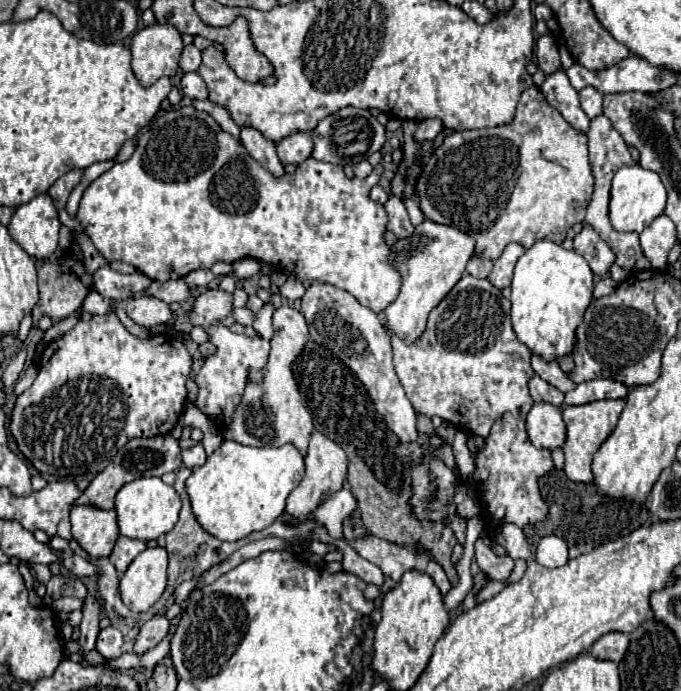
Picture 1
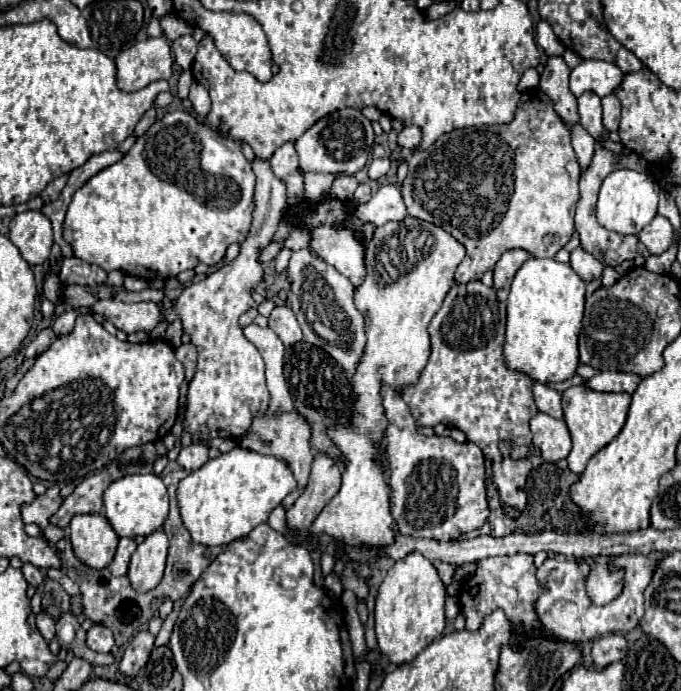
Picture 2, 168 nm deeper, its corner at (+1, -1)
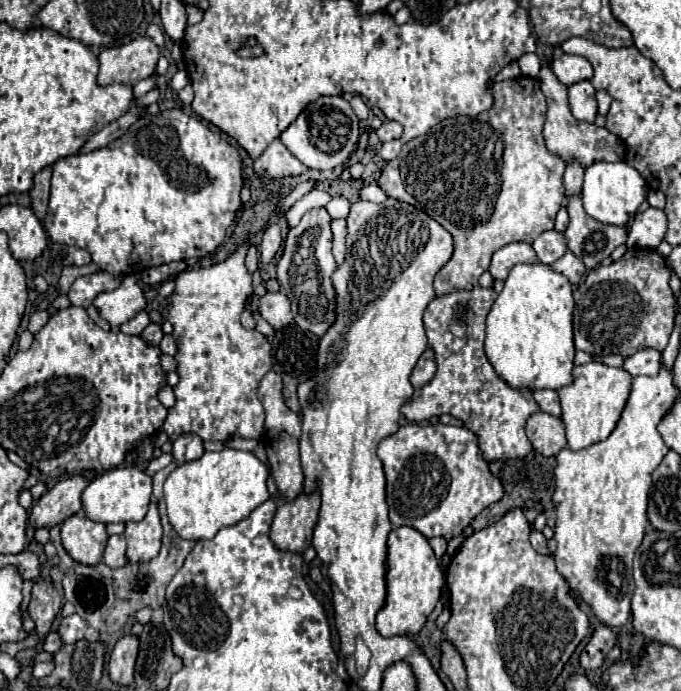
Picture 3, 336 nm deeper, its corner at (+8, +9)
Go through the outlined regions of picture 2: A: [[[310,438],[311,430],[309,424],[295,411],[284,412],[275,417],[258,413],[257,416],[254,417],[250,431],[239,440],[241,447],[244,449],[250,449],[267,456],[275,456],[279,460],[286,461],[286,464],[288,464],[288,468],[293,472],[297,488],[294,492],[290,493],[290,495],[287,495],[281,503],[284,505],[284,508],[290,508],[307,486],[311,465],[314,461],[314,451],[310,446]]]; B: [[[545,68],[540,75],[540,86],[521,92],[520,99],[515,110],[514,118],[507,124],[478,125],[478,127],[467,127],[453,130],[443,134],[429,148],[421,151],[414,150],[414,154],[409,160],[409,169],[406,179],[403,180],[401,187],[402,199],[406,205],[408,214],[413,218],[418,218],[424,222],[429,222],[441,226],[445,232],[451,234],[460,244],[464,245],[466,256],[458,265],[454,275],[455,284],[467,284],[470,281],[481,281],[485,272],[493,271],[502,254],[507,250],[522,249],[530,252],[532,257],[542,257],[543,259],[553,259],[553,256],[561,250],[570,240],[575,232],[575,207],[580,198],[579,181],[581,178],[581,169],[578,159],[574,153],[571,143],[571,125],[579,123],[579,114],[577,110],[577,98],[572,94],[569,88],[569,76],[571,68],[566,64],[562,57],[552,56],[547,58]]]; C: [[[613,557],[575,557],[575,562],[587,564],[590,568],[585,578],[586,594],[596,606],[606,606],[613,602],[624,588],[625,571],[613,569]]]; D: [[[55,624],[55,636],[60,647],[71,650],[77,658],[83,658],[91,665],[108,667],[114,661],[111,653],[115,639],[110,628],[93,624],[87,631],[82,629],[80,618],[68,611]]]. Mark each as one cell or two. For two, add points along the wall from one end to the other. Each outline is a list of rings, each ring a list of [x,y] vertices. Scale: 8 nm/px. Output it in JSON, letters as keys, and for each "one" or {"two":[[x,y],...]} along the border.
{"A":"one","B":{"two":[[538,87],[549,98],[553,109],[568,129]]},"C":"one","D":{"two":[[86,631],[85,643],[91,649],[110,653]]}}

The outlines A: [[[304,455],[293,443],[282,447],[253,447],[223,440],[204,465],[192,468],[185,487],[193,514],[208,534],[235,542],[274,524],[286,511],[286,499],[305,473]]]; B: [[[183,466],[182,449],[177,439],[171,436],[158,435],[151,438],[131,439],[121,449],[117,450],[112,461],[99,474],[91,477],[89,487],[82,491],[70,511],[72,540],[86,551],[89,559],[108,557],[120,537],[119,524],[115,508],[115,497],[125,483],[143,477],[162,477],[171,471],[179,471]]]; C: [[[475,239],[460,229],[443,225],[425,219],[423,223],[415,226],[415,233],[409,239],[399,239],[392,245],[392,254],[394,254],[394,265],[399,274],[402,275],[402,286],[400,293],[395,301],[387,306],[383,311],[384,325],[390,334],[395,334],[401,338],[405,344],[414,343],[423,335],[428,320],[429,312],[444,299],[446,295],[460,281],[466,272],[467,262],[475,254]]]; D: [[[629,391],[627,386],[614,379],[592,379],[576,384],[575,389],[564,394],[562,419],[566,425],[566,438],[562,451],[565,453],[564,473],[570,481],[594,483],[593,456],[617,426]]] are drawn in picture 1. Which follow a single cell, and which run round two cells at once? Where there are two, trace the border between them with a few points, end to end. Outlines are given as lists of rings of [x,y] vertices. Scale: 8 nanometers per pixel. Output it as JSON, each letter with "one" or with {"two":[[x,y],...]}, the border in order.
{"A":"one","B":{"two":[[74,506],[76,504],[92,504],[98,508],[113,510]]},"C":"one","D":{"two":[[625,398],[605,398],[584,404],[565,405],[563,407]]}}

